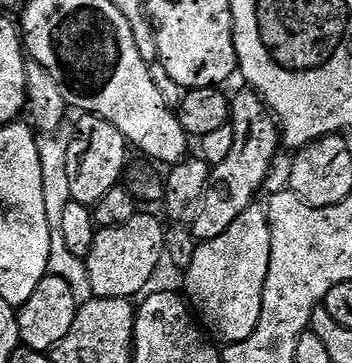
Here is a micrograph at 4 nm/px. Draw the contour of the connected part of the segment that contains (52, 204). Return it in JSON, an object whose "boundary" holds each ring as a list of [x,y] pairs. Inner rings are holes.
{"boundary":[[[65,131],[55,133],[41,133],[37,138],[39,147],[39,167],[43,167],[43,207],[47,207],[47,223],[51,231],[51,255],[49,256],[49,273],[52,276],[64,279],[67,287],[75,295],[78,306],[83,306],[93,300],[91,291],[91,275],[87,275],[87,267],[79,255],[71,255],[67,242],[63,236],[63,210],[67,203],[73,200],[70,180],[67,175],[67,155],[70,134]]]}

